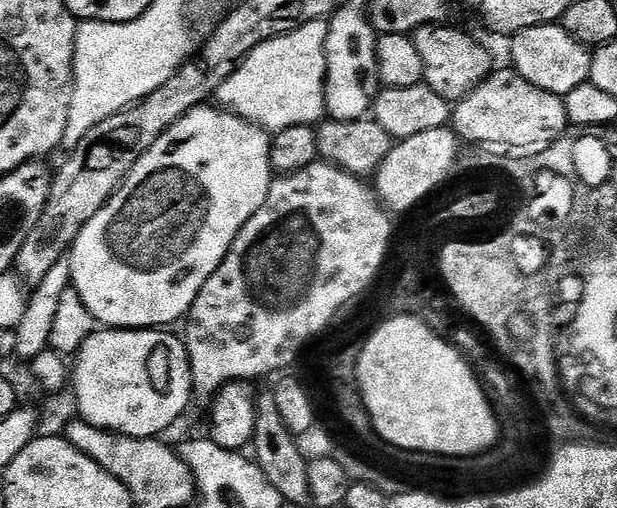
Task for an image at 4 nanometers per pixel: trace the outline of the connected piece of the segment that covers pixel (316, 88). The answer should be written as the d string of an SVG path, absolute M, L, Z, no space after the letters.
M327 21L311 22L281 38L258 44L222 83L214 95L215 101L265 132L319 123L326 114L324 41L327 35Z

